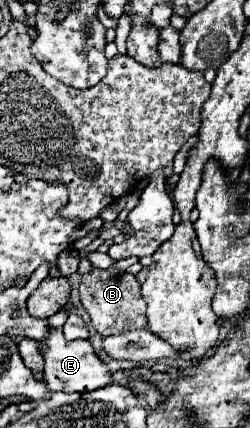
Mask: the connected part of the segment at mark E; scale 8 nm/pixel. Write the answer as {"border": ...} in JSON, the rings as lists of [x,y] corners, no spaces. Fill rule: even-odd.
{"border":[[[51,330],[49,338],[41,342],[45,352],[45,382],[51,392],[87,392],[109,386],[113,382],[113,374],[109,366],[95,354],[89,340],[65,340],[63,332]]]}

